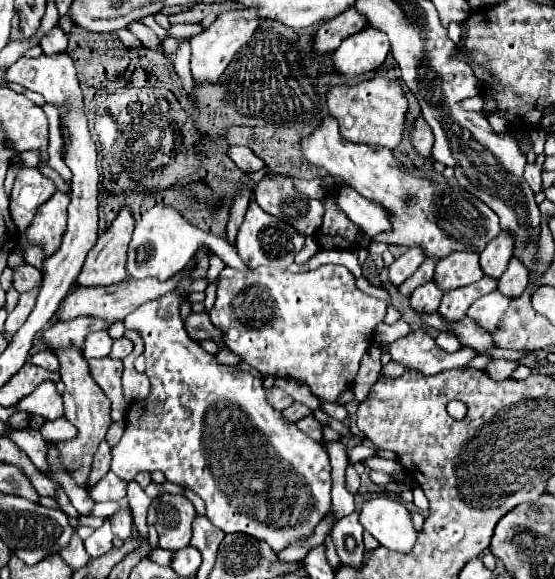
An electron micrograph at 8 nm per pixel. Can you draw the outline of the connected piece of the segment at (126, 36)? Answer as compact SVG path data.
M126 28L119 29L116 32L118 38L126 47L140 49L143 48L143 44L138 38L136 38L129 30Z

